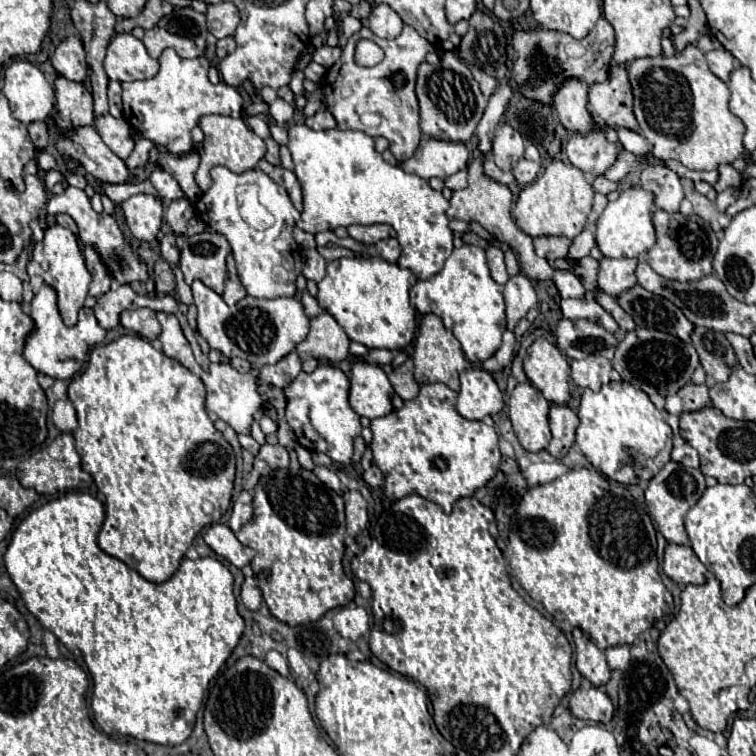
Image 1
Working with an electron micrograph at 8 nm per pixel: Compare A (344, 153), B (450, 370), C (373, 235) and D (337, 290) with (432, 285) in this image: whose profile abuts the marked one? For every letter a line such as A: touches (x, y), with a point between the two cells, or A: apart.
A: touches (439, 271)
B: touches (452, 334)
C: apart
D: touches (411, 300)

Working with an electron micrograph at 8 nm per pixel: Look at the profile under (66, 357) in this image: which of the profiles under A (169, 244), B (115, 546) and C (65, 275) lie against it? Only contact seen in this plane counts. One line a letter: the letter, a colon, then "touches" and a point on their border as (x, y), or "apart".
A: apart
B: touches (85, 361)
C: touches (58, 308)

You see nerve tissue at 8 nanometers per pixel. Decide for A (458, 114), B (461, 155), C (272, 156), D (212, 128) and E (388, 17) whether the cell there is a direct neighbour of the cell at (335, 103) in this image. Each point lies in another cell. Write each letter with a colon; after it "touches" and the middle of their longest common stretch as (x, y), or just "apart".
A: touches (417, 99)
B: touches (414, 151)
C: apart
D: apart
E: touches (383, 37)

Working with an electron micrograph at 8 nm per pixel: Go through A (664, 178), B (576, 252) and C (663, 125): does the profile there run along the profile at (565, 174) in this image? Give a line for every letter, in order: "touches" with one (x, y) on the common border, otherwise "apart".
A: apart
B: touches (580, 232)
C: apart

